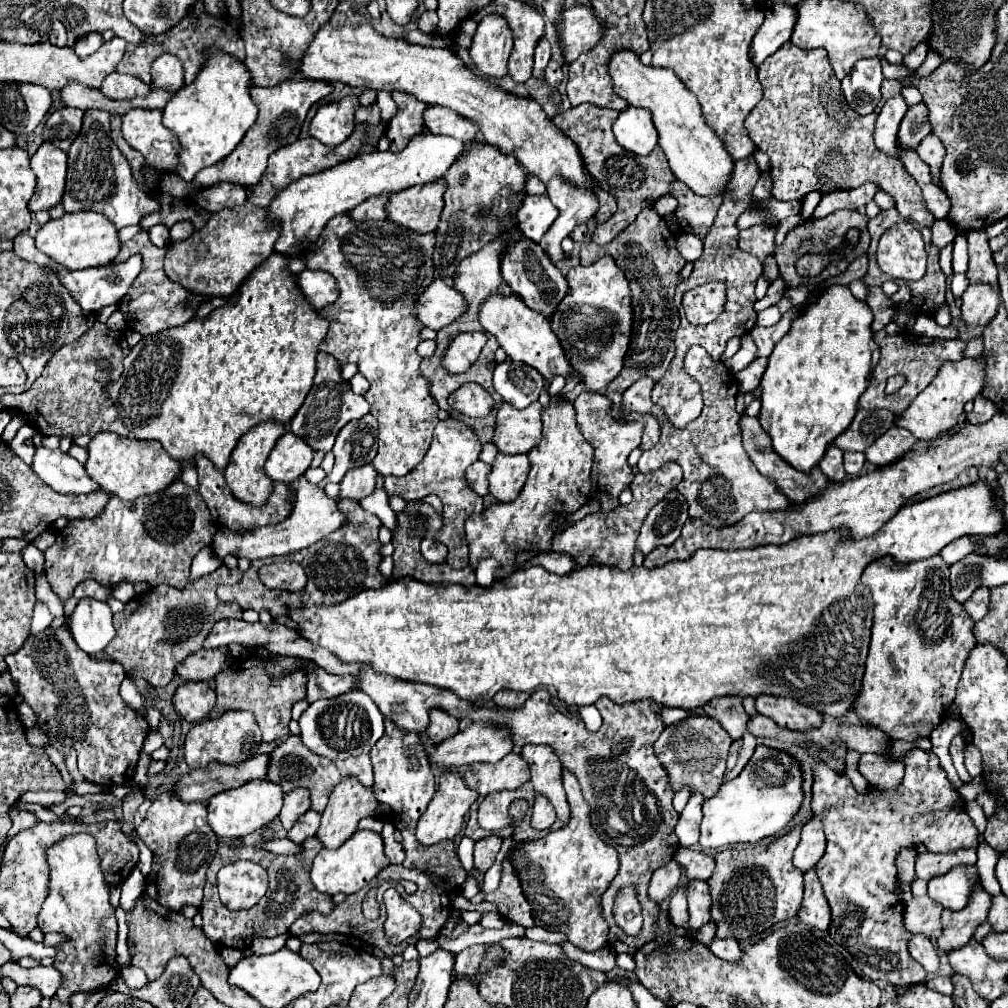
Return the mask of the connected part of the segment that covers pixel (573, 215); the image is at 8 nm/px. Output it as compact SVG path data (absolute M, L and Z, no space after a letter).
M555 178L547 186L547 196L559 210L559 218L551 224L551 228L545 232L545 238L541 238L539 244L551 260L559 262L565 258L561 240L569 236L575 230L575 226L593 218L593 214L597 212L597 198L593 198L589 190L573 190L565 186L561 178Z

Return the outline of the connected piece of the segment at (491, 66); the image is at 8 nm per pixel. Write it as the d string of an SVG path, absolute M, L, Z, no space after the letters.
M485 16L473 36L469 54L485 78L507 76L507 58L513 48L513 34L499 16Z

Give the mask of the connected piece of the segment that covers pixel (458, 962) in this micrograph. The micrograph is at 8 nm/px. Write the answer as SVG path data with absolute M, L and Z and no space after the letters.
M471 946L455 956L455 972L459 976L463 976L463 972L467 974L477 972L477 952L485 952L485 946Z

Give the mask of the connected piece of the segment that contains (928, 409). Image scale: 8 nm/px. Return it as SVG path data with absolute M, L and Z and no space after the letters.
M985 356L979 358L963 358L959 362L945 362L933 382L917 394L917 398L909 404L909 408L897 418L897 424L909 430L919 440L933 440L941 436L945 430L951 430L963 418L965 402L973 400L985 386Z

